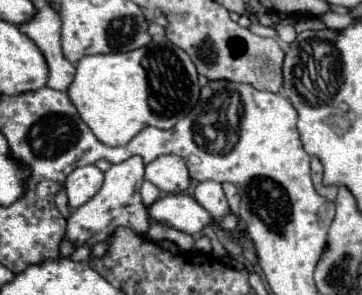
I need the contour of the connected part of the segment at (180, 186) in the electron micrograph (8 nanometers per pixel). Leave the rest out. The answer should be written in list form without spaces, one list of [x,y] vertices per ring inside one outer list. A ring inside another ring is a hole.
[[[159,156],[151,164],[145,166],[145,180],[155,184],[159,190],[167,194],[185,192],[191,186],[191,178],[187,172],[187,164],[179,156]]]

